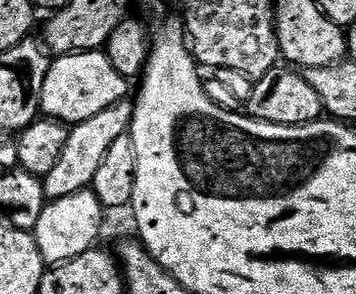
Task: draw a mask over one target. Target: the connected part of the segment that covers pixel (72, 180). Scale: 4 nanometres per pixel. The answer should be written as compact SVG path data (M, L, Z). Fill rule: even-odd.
M131 99L119 100L102 114L94 114L94 118L75 125L69 131L66 150L62 152L62 158L58 158L58 162L55 164L54 170L50 170L50 174L42 177L44 194L49 201L91 189L94 178L98 174L98 166L102 166L102 158L106 158L106 150L110 150L110 146L114 142L118 142L118 138L125 136L131 129L133 107Z

